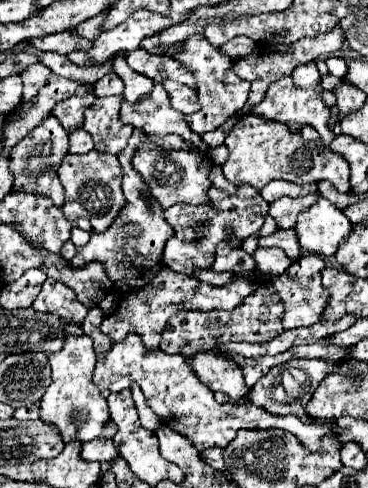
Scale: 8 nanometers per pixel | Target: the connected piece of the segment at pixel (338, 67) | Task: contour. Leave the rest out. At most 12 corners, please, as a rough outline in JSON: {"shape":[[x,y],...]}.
{"shape":[[340,57],[326,59],[332,75],[344,77],[346,65]]}

